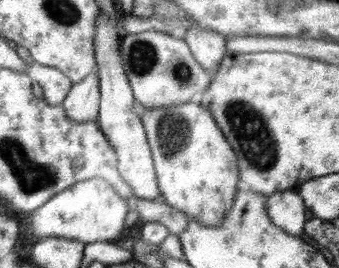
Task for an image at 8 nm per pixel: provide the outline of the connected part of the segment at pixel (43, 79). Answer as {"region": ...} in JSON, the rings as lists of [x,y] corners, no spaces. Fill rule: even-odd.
{"region":[[[28,62],[25,69],[32,80],[43,89],[43,98],[46,103],[60,105],[68,95],[73,83],[59,69],[46,67],[38,62]]]}

